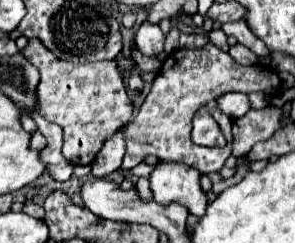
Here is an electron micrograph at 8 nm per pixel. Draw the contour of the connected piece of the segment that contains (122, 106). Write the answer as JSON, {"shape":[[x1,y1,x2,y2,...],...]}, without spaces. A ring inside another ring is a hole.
{"shape":[[28,39,28,45,20,51,38,71,40,83,36,87,36,111,50,123,64,129,62,155,72,165,90,165,108,137,124,127,132,117,132,101,124,89,118,63,98,61,82,65,58,59,48,51,40,39]]}

